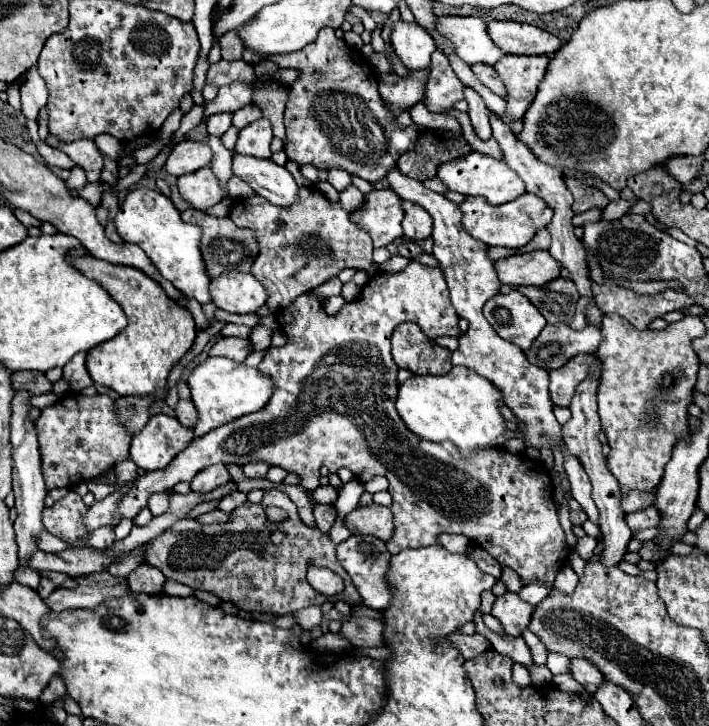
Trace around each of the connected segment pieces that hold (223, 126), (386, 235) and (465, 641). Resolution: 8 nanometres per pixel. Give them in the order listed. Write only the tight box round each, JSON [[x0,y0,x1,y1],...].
[[206,113,232,135],[350,189,402,247],[450,633,490,659]]

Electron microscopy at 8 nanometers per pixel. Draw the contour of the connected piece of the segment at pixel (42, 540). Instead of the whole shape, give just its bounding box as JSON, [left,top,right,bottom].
[36,531,64,553]

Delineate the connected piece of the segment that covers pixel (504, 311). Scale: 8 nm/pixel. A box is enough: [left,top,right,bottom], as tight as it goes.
[484,291,546,351]

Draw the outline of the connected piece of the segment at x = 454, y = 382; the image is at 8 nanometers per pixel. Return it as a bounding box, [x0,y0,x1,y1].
[396,367,506,457]

